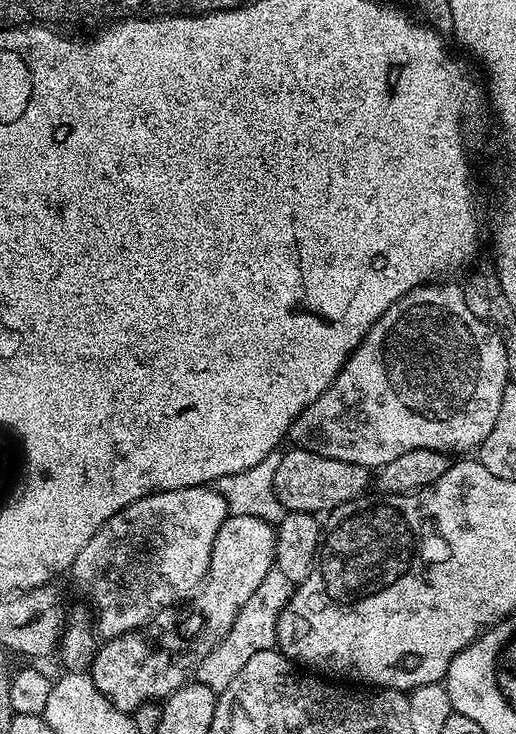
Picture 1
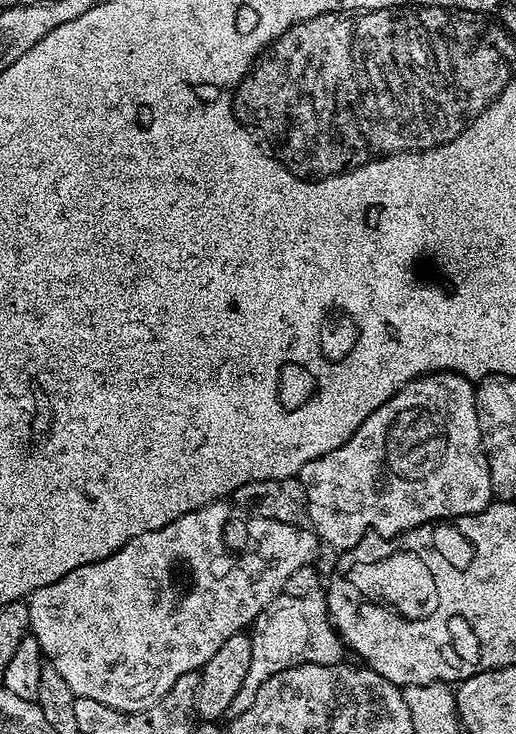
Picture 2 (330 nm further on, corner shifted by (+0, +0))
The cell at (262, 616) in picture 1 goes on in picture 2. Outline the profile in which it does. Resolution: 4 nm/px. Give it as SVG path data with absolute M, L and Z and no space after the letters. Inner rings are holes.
M323 591L310 594L306 598L290 598L280 595L258 614L258 618L250 625L252 649L250 650L250 670L246 670L246 679L238 689L234 702L230 702L228 716L235 718L246 710L250 710L250 702L254 702L254 694L266 682L266 678L274 678L287 668L296 664L338 664L345 659L346 649L340 636L328 617L328 602Z

